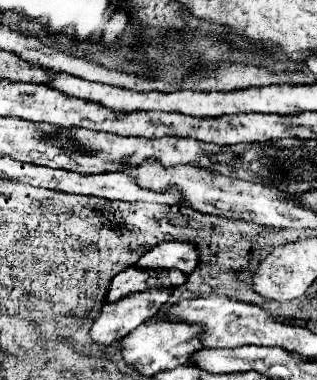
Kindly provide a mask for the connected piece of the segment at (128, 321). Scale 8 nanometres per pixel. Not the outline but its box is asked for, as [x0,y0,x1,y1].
[91,289,171,345]

